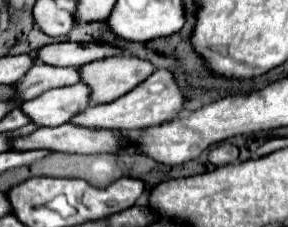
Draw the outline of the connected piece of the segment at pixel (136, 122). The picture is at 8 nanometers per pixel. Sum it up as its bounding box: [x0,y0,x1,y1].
[74,70,188,132]

